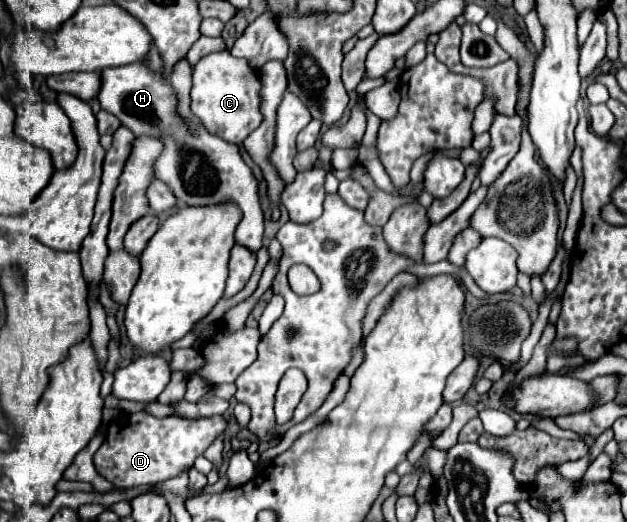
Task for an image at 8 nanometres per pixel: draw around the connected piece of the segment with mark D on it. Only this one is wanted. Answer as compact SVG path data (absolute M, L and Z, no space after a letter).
M133 413L111 423L107 437L93 457L95 469L101 477L111 481L119 489L131 489L139 485L163 483L193 467L195 459L227 431L225 415L183 419L183 417L153 417L149 413Z

